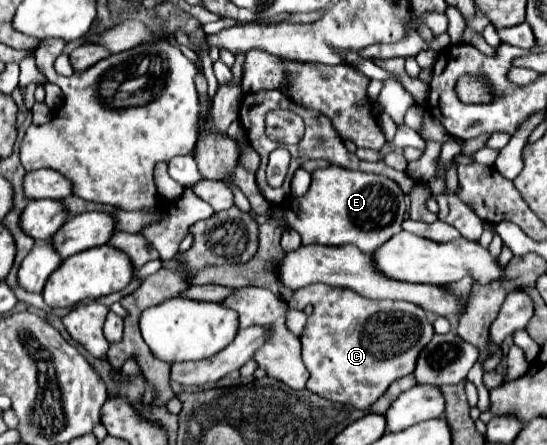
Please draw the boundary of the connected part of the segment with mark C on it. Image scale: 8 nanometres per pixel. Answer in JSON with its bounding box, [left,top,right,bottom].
[290,283,434,411]

